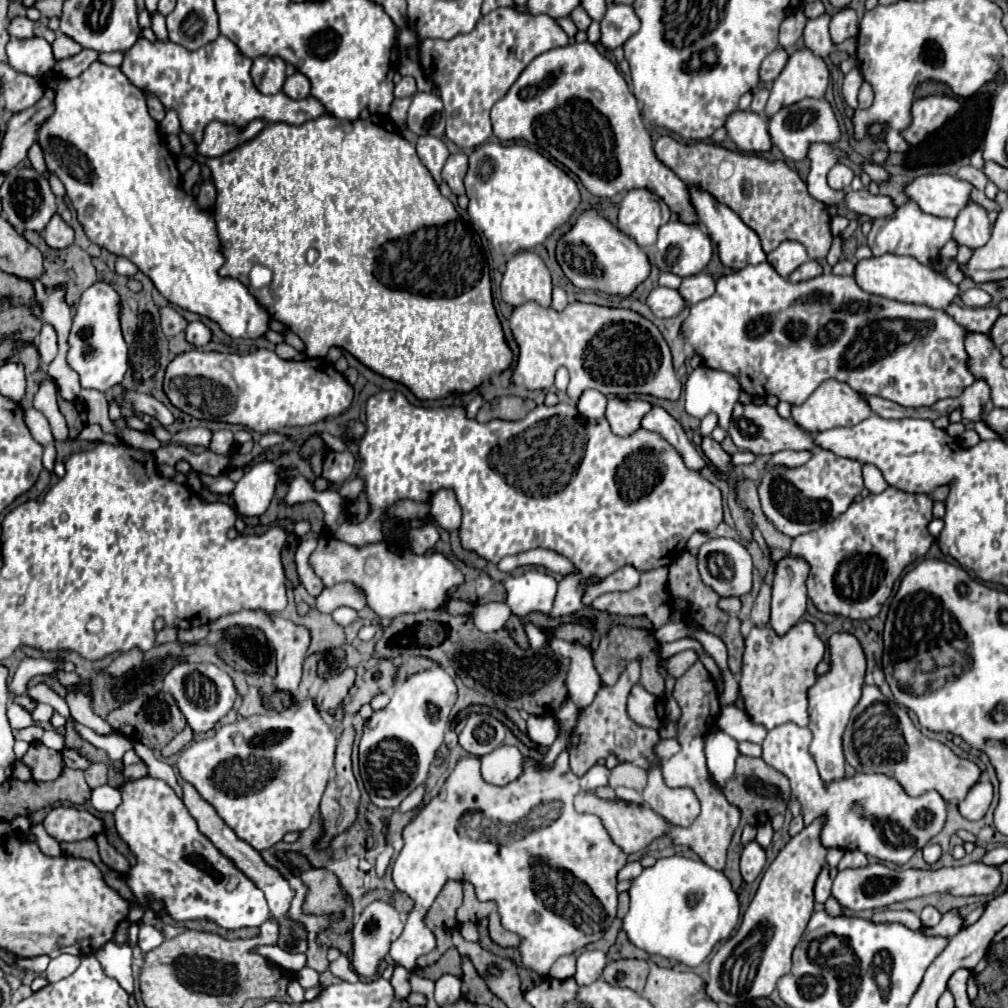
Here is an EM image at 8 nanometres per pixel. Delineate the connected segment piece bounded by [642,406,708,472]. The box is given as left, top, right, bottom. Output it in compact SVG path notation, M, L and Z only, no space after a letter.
M652 406L652 410L642 420L642 428L660 434L682 456L684 464L690 470L700 472L704 466L708 466L708 462L702 458L702 454L698 452L698 448L688 440L686 432L678 424L678 420L672 418L664 408Z

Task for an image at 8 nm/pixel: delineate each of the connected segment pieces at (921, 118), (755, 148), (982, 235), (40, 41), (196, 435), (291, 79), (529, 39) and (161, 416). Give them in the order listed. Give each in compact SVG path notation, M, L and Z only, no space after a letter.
M926 96L914 102L912 106L912 126L904 130L908 144L922 142L928 134L938 130L952 114L960 110L960 104L948 96Z
M736 110L728 116L726 128L732 142L744 152L768 152L772 148L768 122L760 114Z
M970 202L956 218L954 228L954 240L958 244L964 244L972 250L982 248L990 240L990 220L984 208L980 208L976 202Z
M10 38L6 44L8 66L20 74L44 76L56 66L52 46L44 38Z
M199 427L190 428L190 430L184 430L184 444L198 444L198 446L208 447L212 433L210 430Z
M296 72L286 78L282 92L288 98L306 98L310 94L310 82L308 82L308 78L304 78L304 74Z
M496 8L490 14L482 16L476 28L468 34L460 34L452 40L434 40L426 38L418 44L418 60L426 74L426 78L440 90L440 98L444 102L446 112L446 136L460 148L478 148L492 136L490 126L490 108L510 90L510 86L518 80L522 70L540 54L560 48L568 44L566 32L556 24L550 16L534 16L522 14L514 8Z
M126 390L122 398L124 398L124 400L128 400L128 402L132 404L134 412L150 414L150 416L158 418L162 426L168 426L168 424L172 424L172 422L174 422L172 412L170 412L162 402L158 402L156 398L148 396L148 394L140 394L140 392L136 392L136 390Z

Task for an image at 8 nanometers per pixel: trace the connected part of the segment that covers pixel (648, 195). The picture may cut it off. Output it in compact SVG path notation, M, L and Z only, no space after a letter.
M630 190L618 206L618 230L648 248L656 242L656 232L670 220L670 210L648 190Z

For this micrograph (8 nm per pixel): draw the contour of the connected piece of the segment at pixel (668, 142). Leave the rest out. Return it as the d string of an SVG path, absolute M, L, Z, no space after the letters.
M660 136L654 142L654 154L688 186L708 192L720 204L734 210L746 226L756 230L766 252L772 252L784 240L796 240L806 246L810 260L826 258L832 242L828 208L808 194L806 184L784 162L768 162L756 154L730 152L718 144L680 144L672 136Z

